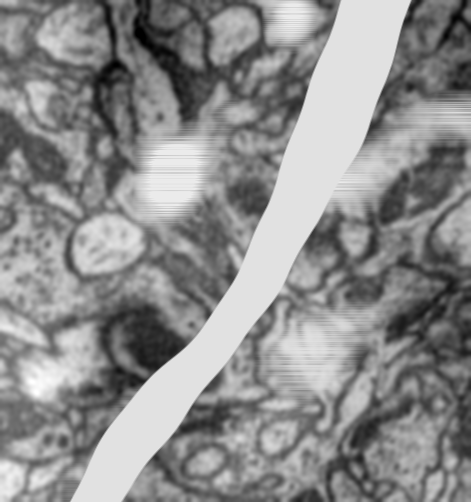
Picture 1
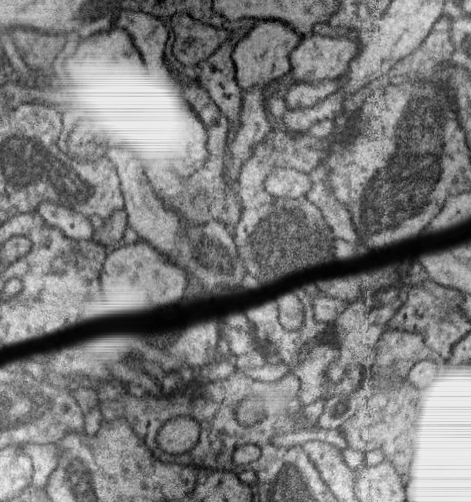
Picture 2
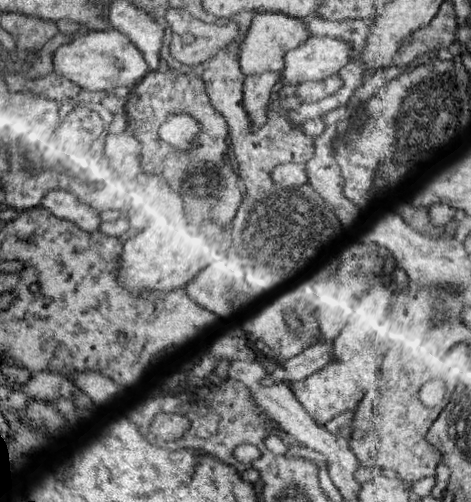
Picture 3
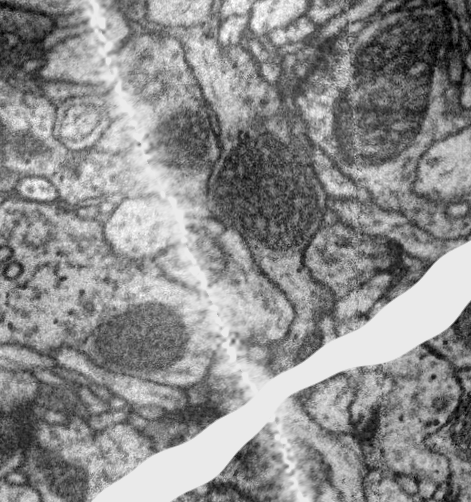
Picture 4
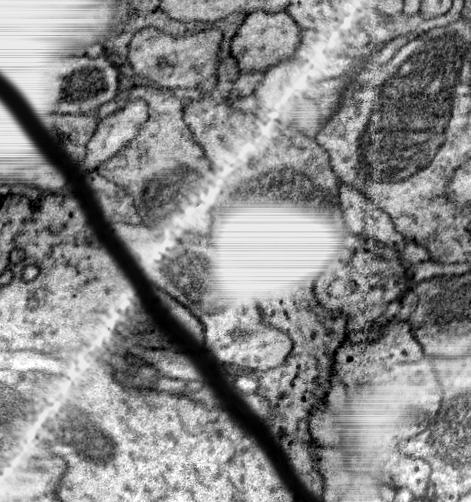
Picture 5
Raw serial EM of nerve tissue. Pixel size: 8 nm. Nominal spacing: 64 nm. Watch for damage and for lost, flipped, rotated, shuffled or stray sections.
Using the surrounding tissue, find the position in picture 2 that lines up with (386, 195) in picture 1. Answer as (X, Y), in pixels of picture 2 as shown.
(362, 205)

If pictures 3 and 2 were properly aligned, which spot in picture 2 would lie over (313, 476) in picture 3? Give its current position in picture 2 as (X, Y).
(309, 464)

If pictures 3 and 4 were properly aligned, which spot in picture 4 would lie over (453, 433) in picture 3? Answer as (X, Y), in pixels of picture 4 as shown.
(458, 440)

